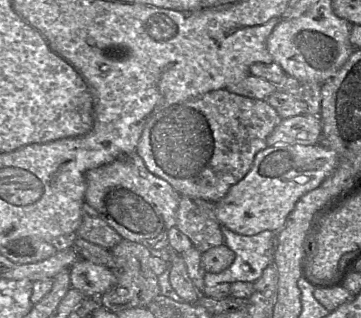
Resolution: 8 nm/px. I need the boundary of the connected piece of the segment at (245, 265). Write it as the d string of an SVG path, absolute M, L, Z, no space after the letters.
M220 224L224 236L224 244L234 253L233 263L220 273L205 273L205 286L215 286L219 283L237 281L254 283L259 279L264 269L274 262L277 248L277 232L263 231L245 236L231 231Z

